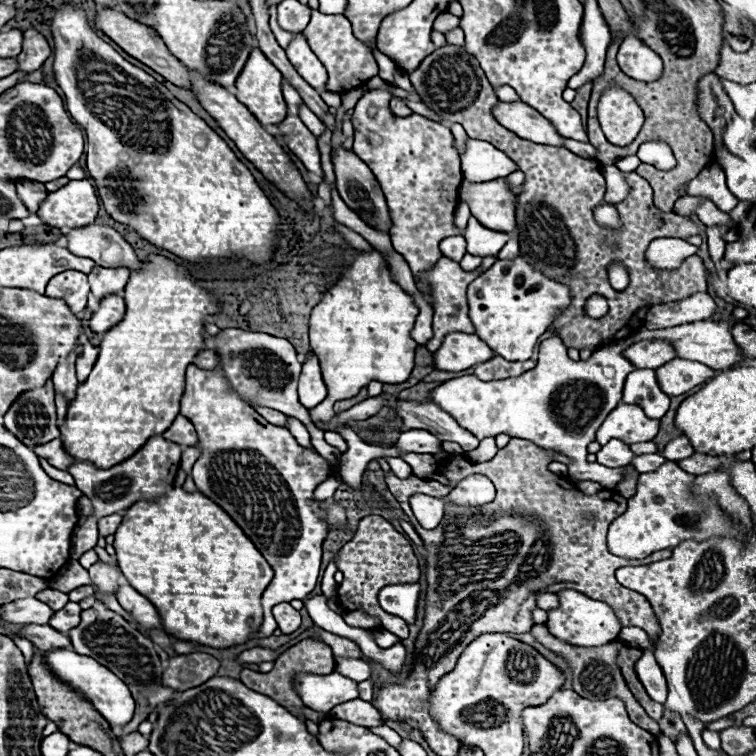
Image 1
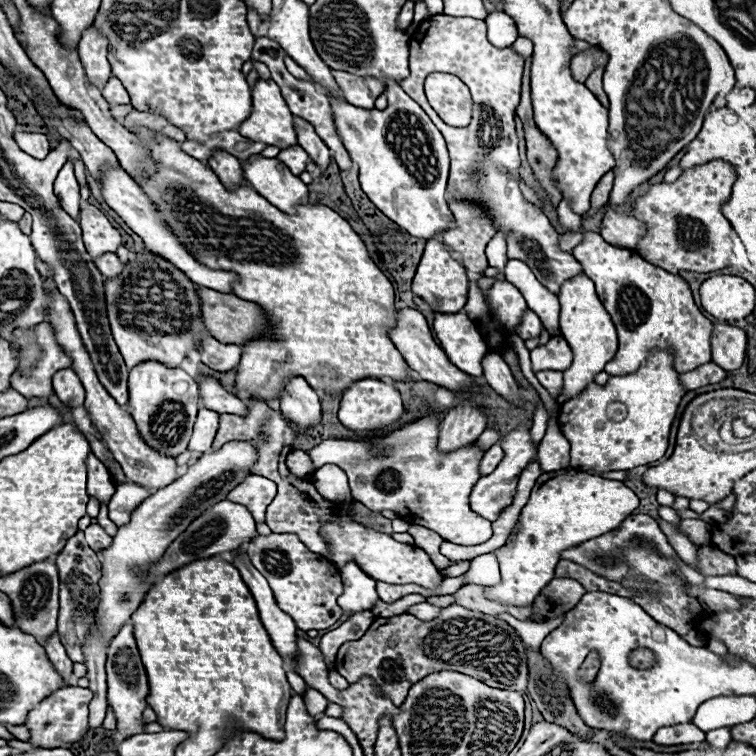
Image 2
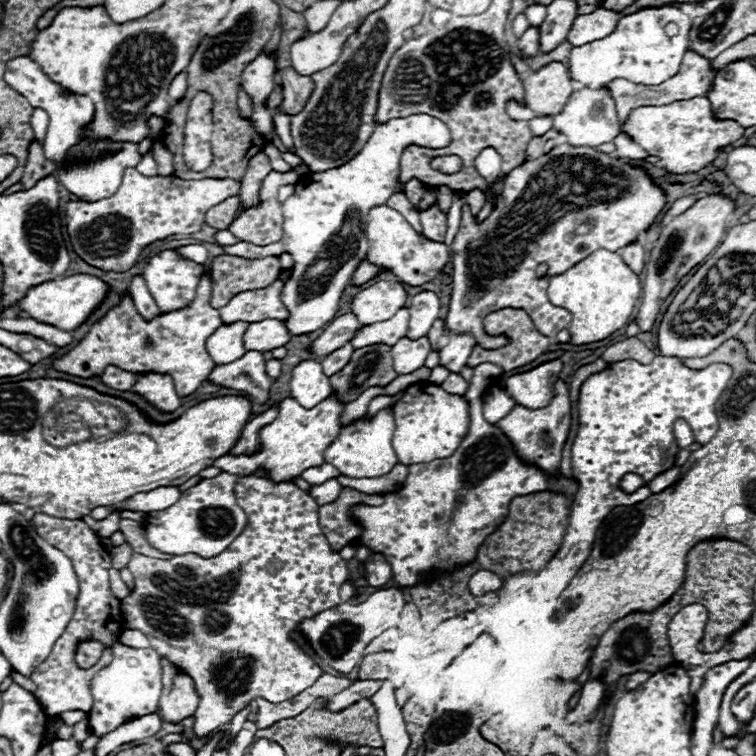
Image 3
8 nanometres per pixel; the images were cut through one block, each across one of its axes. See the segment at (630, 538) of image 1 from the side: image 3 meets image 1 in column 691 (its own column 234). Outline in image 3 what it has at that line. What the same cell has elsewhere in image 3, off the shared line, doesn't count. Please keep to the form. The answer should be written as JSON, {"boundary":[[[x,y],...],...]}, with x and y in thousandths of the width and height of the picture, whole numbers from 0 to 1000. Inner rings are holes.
{"boundary":[[[291,624],[283,632],[270,632],[259,643],[241,651],[238,661],[220,675],[198,677],[190,688],[193,693],[193,714],[204,720],[212,730],[220,733],[262,733],[267,738],[280,738],[296,730],[325,698],[328,685],[323,675],[312,667],[312,643],[315,630]]]}

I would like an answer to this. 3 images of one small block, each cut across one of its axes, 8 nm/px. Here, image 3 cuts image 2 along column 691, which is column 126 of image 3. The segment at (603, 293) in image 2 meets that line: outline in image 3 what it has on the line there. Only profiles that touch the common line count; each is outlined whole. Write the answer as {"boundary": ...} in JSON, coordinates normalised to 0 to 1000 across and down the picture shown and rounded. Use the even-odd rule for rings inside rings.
{"boundary":[[[278,360],[267,365],[262,376],[259,394],[238,410],[214,413],[204,423],[190,423],[175,399],[172,389],[161,389],[159,399],[148,405],[119,439],[85,471],[71,476],[77,492],[87,492],[106,500],[135,497],[143,484],[156,484],[167,492],[220,492],[233,505],[233,519],[238,524],[254,521],[280,492],[283,476],[272,466],[272,447],[294,431],[291,413],[278,405]]]}

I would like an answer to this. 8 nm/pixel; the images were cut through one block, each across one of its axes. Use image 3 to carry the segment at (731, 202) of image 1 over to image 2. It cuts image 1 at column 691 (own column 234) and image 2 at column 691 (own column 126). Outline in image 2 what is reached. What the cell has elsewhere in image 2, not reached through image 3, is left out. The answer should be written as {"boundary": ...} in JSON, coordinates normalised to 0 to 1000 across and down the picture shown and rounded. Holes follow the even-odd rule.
{"boundary":[[[939,214],[931,220],[921,220],[907,225],[894,241],[873,241],[862,243],[849,259],[844,259],[833,270],[833,283],[854,296],[854,310],[841,323],[841,333],[857,347],[894,362],[899,357],[918,360],[942,360],[966,352],[968,339],[968,299],[955,283],[955,270],[963,267],[968,246],[974,238],[971,222],[960,214]]]}

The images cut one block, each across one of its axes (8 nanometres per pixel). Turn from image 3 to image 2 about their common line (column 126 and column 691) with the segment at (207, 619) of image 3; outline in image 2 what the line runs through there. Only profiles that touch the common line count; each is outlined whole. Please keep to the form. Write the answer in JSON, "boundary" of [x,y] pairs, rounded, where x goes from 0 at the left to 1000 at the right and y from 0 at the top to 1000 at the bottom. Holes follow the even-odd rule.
{"boundary":[[[833,680],[810,704],[751,725],[741,730],[741,738],[765,743],[767,749],[802,767],[820,770],[828,778],[847,783],[849,788],[841,788],[839,796],[844,796],[868,823],[889,831],[899,841],[910,839],[921,828],[921,823],[926,823],[926,815],[931,815],[931,804],[923,799],[923,794],[905,783],[905,762],[899,757],[902,741],[884,720],[868,688],[857,680]]]}

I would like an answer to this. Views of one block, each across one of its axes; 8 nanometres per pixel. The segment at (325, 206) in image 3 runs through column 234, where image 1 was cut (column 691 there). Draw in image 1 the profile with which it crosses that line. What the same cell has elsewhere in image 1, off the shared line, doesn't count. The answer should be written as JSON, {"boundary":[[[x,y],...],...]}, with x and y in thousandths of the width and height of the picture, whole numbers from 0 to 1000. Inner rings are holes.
{"boundary":[[[865,315],[857,323],[852,341],[868,357],[892,357],[892,354],[899,354],[899,349],[910,339],[918,339],[921,331],[923,331],[923,325],[918,325],[902,315]]]}

